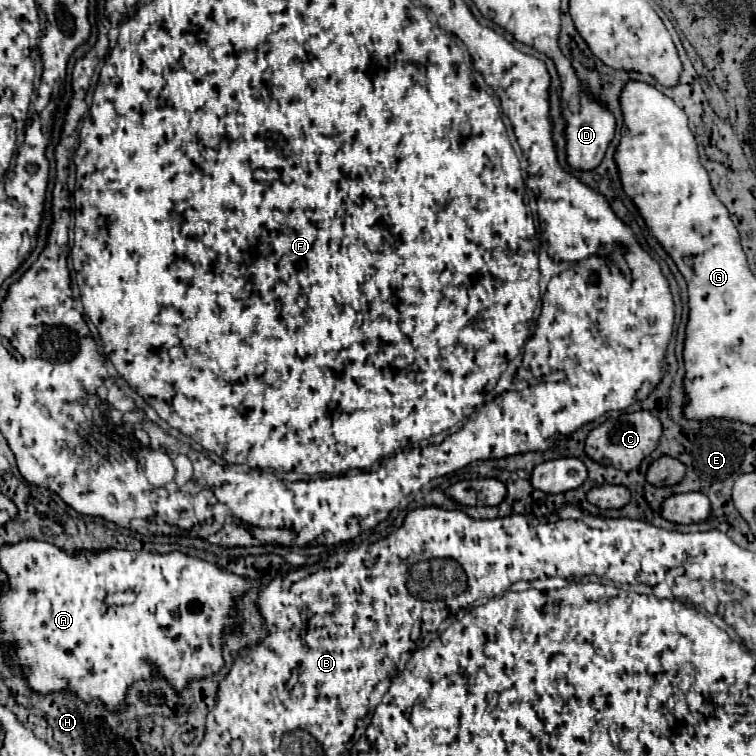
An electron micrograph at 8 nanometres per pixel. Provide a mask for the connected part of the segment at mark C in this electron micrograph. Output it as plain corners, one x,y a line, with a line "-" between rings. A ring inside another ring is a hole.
632,412
608,418
604,424
590,430
586,436
584,452
598,464
606,460
606,466
614,466
618,470
632,470
640,466
640,462
658,446
662,434
662,424
650,412

